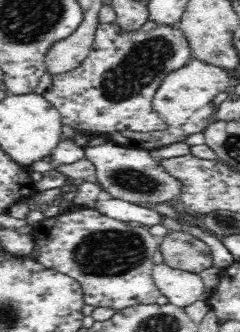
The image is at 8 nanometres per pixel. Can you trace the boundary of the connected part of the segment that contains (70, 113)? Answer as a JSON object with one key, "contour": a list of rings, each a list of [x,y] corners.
{"contour":[[[148,19],[138,30],[128,31],[116,22],[99,23],[88,56],[76,68],[54,75],[52,87],[43,95],[61,114],[61,122],[71,126],[76,134],[109,134],[124,129],[139,133],[164,130],[166,123],[154,111],[152,98],[162,80],[191,58],[192,49],[178,25],[160,25]]]}

